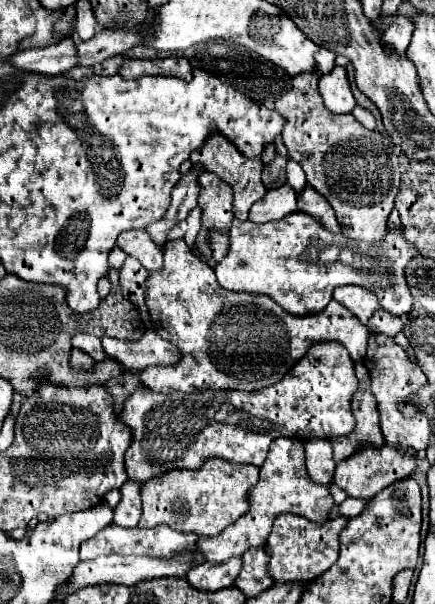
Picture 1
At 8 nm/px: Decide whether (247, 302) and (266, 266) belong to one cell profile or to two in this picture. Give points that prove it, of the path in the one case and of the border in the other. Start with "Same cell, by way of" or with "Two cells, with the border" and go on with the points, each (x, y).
Two cells, with the border (213, 265), (217, 281), (221, 287), (234, 292), (266, 295), (275, 301), (277, 305), (280, 305), (287, 313), (302, 316)

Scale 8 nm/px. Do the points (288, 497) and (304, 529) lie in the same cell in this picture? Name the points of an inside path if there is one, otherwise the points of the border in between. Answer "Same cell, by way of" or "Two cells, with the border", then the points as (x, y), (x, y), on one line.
Two cells, with the border (264, 548), (276, 518), (283, 513), (292, 513), (293, 515), (306, 517), (309, 521), (314, 522), (323, 522), (328, 519)

